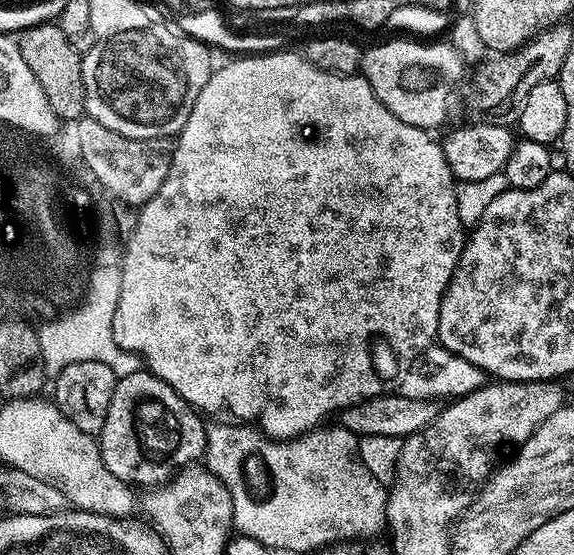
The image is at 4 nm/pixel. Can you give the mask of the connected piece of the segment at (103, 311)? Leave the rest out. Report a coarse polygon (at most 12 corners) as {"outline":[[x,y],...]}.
{"outline":[[95,276],[83,310],[39,337],[48,377],[103,362],[118,378],[140,367],[109,334],[119,280]]}

